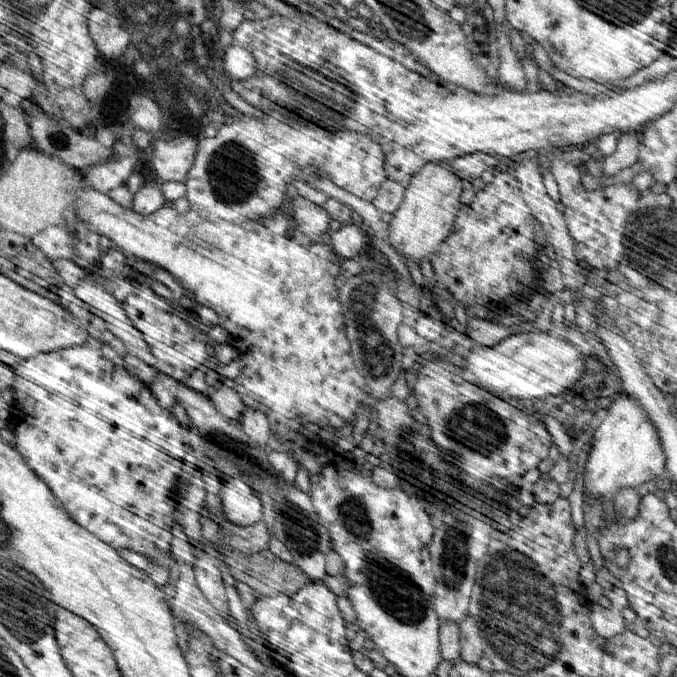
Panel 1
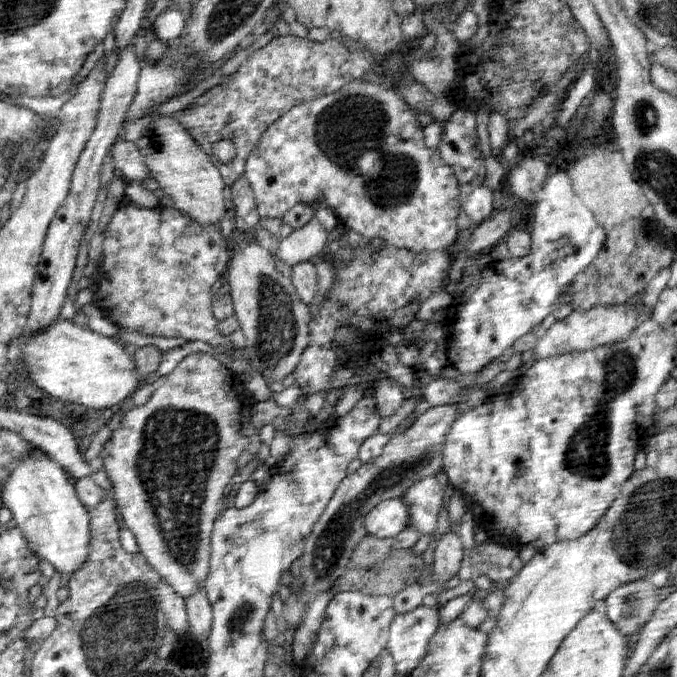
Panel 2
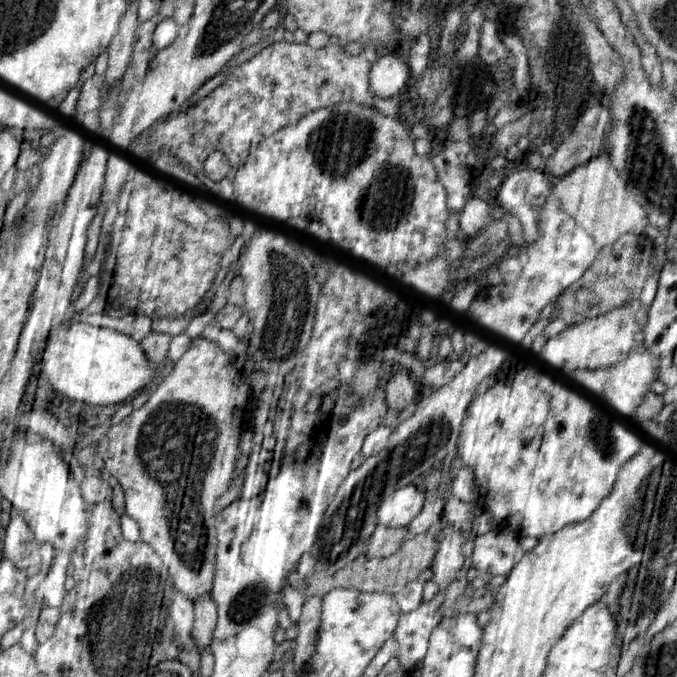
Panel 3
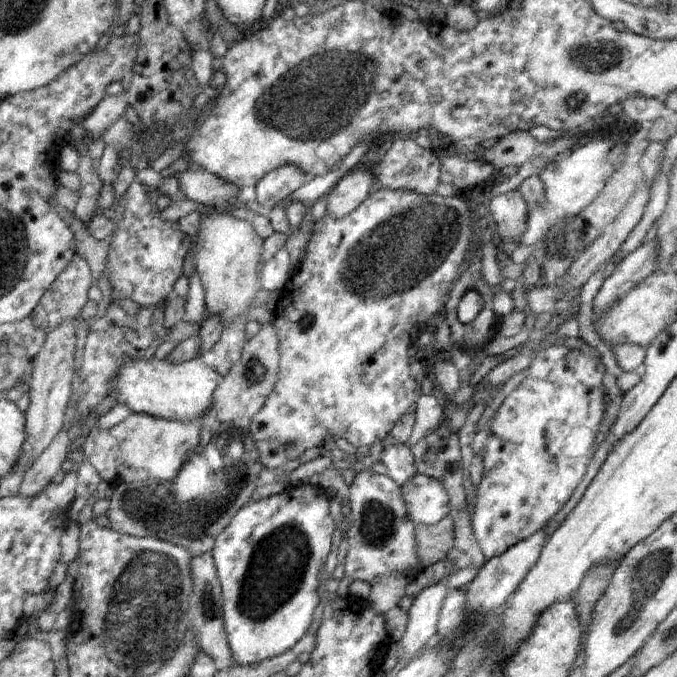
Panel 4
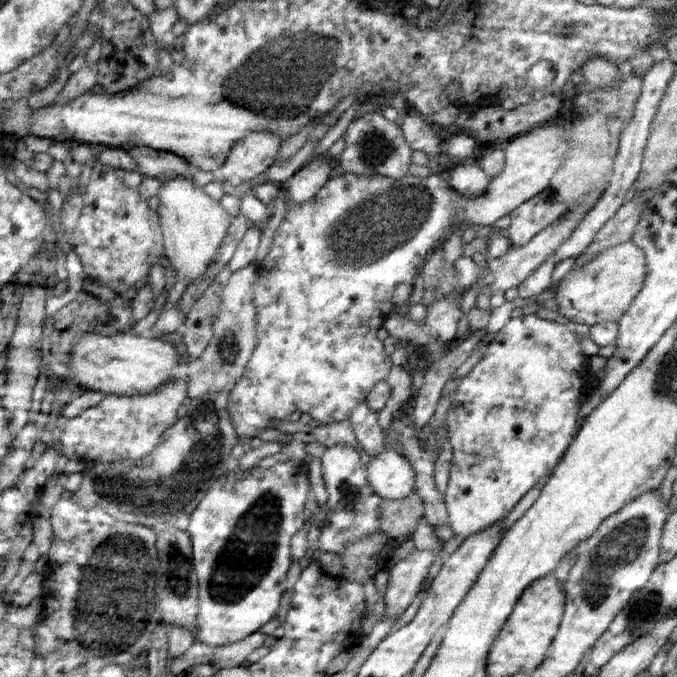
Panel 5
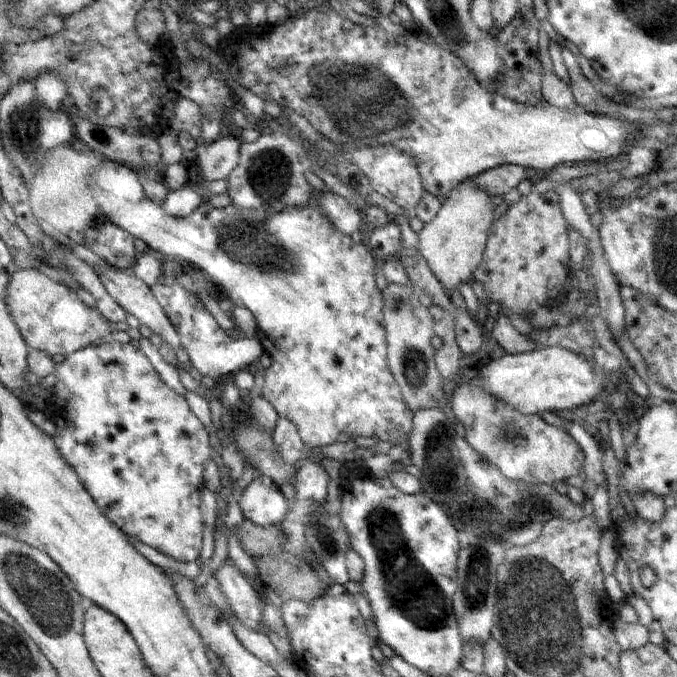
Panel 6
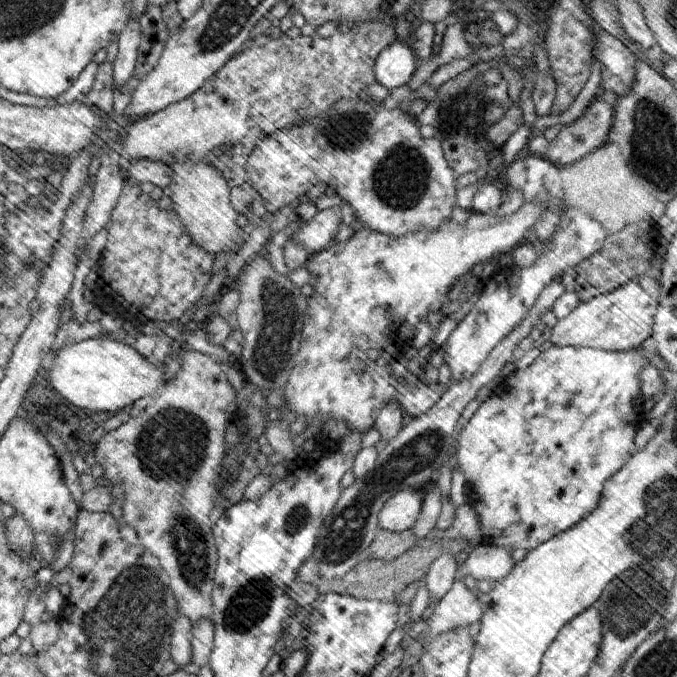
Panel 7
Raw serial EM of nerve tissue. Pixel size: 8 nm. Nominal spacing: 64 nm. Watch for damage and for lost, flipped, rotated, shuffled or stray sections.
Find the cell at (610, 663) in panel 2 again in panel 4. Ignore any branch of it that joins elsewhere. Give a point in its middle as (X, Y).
(538, 672)

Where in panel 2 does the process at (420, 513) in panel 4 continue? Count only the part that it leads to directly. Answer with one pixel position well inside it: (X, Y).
(389, 519)

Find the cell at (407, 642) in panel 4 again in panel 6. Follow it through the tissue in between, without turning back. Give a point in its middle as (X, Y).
(233, 585)

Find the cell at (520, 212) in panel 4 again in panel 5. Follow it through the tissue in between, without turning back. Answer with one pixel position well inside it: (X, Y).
(469, 180)

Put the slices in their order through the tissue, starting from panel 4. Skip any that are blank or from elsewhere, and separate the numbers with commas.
4, 5, 6, 1, 7, 3, 2

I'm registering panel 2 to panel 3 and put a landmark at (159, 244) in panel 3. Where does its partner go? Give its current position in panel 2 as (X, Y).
(150, 260)

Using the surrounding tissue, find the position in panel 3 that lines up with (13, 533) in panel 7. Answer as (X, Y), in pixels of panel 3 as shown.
(16, 527)

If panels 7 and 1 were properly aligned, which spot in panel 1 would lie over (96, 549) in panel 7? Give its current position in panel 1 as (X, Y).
(553, 536)

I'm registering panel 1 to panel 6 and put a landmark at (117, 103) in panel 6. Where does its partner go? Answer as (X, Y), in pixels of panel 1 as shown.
(76, 105)

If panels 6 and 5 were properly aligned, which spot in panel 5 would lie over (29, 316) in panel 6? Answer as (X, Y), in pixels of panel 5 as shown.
(616, 288)

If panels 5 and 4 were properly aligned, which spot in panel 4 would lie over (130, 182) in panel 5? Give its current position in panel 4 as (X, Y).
(163, 202)

